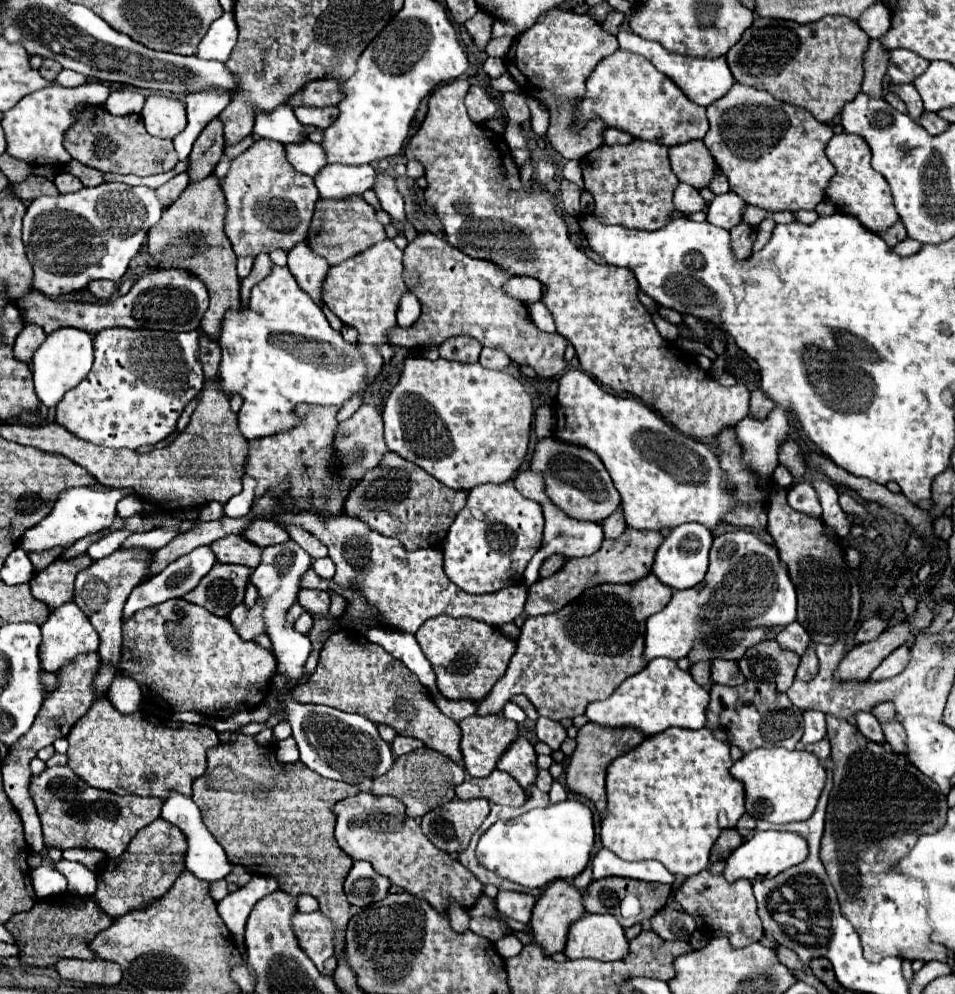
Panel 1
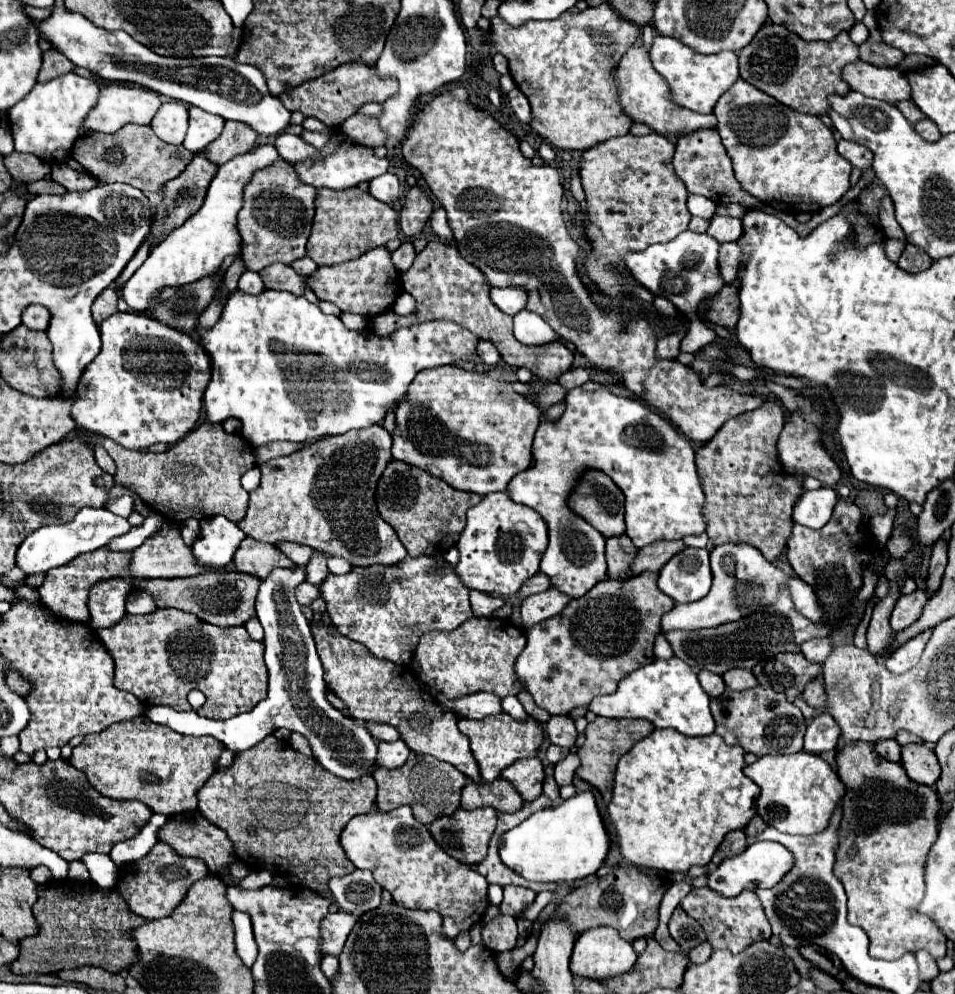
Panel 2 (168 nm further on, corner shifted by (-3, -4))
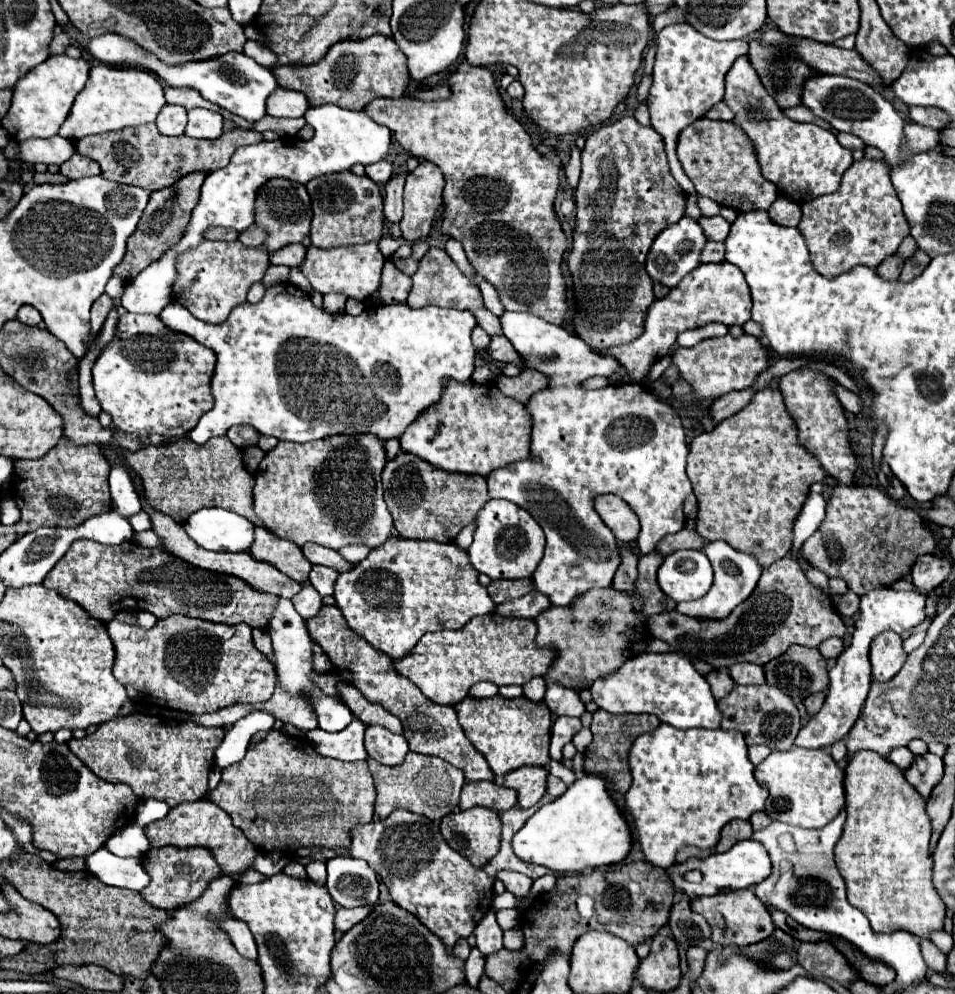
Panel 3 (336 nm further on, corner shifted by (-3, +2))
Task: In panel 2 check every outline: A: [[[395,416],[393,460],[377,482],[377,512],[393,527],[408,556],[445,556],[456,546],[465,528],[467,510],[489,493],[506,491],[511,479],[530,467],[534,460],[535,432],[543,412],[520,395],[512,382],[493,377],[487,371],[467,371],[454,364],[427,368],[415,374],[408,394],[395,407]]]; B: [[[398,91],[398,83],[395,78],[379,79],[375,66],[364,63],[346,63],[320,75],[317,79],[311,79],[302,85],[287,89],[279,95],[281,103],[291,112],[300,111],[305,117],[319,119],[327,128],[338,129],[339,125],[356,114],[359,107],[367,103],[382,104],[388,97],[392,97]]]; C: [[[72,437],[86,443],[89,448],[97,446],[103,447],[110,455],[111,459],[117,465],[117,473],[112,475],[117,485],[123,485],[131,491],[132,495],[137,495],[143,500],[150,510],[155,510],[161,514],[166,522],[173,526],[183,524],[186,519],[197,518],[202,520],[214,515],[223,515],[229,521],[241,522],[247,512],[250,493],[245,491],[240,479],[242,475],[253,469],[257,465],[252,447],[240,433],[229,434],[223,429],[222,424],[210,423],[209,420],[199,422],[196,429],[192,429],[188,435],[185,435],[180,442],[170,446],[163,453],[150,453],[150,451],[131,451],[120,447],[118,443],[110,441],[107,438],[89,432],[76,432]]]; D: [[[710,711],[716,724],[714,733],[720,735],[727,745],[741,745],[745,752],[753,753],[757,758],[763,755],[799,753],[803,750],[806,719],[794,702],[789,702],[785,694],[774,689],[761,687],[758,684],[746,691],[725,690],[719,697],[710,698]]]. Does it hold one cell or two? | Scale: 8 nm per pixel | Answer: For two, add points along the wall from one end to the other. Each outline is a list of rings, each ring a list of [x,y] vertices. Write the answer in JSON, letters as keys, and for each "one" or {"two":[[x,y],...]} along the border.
{"A":{"two":[[393,460],[413,464],[442,478],[454,488],[476,492],[481,497]]},"B":"one","C":"one","D":"one"}

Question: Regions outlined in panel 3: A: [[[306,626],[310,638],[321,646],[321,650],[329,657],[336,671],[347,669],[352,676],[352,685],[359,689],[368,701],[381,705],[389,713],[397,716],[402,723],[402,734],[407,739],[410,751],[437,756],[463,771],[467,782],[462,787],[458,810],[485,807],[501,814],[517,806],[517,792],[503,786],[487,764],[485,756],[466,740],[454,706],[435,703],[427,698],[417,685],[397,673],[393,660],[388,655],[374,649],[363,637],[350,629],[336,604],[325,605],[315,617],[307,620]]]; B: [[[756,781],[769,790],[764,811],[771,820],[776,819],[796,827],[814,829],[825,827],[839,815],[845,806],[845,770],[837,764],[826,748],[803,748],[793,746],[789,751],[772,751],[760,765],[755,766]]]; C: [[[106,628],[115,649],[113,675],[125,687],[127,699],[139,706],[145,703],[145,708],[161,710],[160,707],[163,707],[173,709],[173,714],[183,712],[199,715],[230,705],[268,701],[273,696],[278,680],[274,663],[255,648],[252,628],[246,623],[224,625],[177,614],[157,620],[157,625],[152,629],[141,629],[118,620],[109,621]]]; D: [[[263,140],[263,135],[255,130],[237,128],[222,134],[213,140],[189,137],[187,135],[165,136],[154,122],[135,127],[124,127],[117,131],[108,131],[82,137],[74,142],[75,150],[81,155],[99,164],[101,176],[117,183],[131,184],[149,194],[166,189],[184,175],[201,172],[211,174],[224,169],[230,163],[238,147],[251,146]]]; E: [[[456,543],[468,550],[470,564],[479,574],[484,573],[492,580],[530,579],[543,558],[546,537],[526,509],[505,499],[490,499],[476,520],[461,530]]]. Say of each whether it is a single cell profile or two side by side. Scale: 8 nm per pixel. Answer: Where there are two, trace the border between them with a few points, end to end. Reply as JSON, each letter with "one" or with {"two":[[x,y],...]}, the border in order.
{"A":{"two":[[497,780],[482,780],[467,781]]},"B":"one","C":"one","D":"one","E":{"two":[[476,520],[473,538],[468,549]]}}

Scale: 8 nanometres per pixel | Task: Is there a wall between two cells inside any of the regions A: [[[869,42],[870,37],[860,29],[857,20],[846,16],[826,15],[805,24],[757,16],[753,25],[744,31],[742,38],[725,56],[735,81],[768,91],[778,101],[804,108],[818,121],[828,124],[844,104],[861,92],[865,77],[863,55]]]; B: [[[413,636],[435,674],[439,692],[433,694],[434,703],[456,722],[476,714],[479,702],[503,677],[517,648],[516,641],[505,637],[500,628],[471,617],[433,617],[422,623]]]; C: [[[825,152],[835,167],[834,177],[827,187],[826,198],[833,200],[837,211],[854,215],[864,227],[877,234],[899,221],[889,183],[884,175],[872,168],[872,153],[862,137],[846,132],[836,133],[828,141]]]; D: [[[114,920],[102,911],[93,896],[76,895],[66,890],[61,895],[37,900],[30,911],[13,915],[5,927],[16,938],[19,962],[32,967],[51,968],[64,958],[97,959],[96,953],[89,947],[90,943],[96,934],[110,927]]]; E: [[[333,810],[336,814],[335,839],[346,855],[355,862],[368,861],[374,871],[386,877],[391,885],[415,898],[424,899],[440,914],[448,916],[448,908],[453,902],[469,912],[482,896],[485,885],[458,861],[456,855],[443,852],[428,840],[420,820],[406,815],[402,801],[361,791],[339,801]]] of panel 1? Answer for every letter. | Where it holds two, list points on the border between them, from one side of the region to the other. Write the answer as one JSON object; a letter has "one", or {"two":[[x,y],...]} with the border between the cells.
{"A":"one","B":{"two":[[439,692],[452,699],[470,698],[479,701]]},"C":"one","D":"one","E":"one"}

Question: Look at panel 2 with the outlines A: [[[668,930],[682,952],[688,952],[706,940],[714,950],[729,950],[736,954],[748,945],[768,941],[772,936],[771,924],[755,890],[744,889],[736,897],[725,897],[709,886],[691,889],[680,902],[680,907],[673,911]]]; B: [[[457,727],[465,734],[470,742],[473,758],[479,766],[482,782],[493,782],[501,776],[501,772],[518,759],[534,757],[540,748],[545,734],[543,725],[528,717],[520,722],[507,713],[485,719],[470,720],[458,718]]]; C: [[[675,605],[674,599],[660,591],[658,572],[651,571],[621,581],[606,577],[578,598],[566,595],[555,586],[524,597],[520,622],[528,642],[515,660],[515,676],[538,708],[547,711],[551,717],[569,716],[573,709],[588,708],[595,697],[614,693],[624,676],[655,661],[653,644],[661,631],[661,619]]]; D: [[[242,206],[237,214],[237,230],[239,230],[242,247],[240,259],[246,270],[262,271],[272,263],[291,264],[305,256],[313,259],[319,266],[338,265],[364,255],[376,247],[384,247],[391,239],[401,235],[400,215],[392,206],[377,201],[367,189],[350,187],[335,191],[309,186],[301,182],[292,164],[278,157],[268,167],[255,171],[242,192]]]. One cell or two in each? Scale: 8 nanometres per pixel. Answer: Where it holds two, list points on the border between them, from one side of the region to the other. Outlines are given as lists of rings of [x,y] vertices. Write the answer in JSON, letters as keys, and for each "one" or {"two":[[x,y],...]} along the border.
{"A":{"two":[[680,908],[700,925],[706,939]]},"B":"one","C":{"two":[[573,598],[558,614],[537,622],[526,631]]},"D":{"two":[[317,189],[314,198],[315,211],[305,246],[306,255]]}}

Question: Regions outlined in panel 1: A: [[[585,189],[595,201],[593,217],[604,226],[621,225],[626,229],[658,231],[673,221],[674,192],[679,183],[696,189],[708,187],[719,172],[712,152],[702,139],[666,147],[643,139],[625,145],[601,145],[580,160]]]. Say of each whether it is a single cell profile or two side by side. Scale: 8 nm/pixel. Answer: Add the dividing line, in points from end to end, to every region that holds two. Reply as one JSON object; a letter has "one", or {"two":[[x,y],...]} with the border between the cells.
{"A":{"two":[[669,148],[668,160],[671,170],[681,182]]}}

